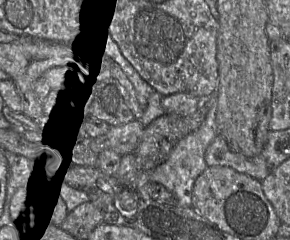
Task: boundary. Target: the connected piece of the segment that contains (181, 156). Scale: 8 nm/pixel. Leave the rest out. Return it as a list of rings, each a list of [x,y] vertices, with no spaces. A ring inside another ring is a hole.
[[[215,95],[204,100],[208,102],[208,111],[201,125],[183,137],[171,150],[168,158],[149,172],[149,181],[158,183],[169,190],[174,195],[176,204],[180,207],[192,206],[195,181],[207,168],[204,159],[205,151],[217,135]]]

